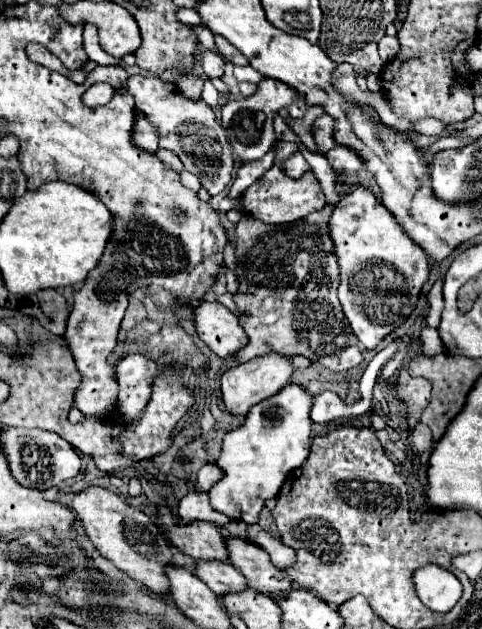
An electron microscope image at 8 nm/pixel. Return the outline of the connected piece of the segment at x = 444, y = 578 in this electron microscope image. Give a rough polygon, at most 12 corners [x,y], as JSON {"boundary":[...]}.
{"boundary":[[439,566],[413,578],[419,600],[449,612],[461,598],[461,582]]}

